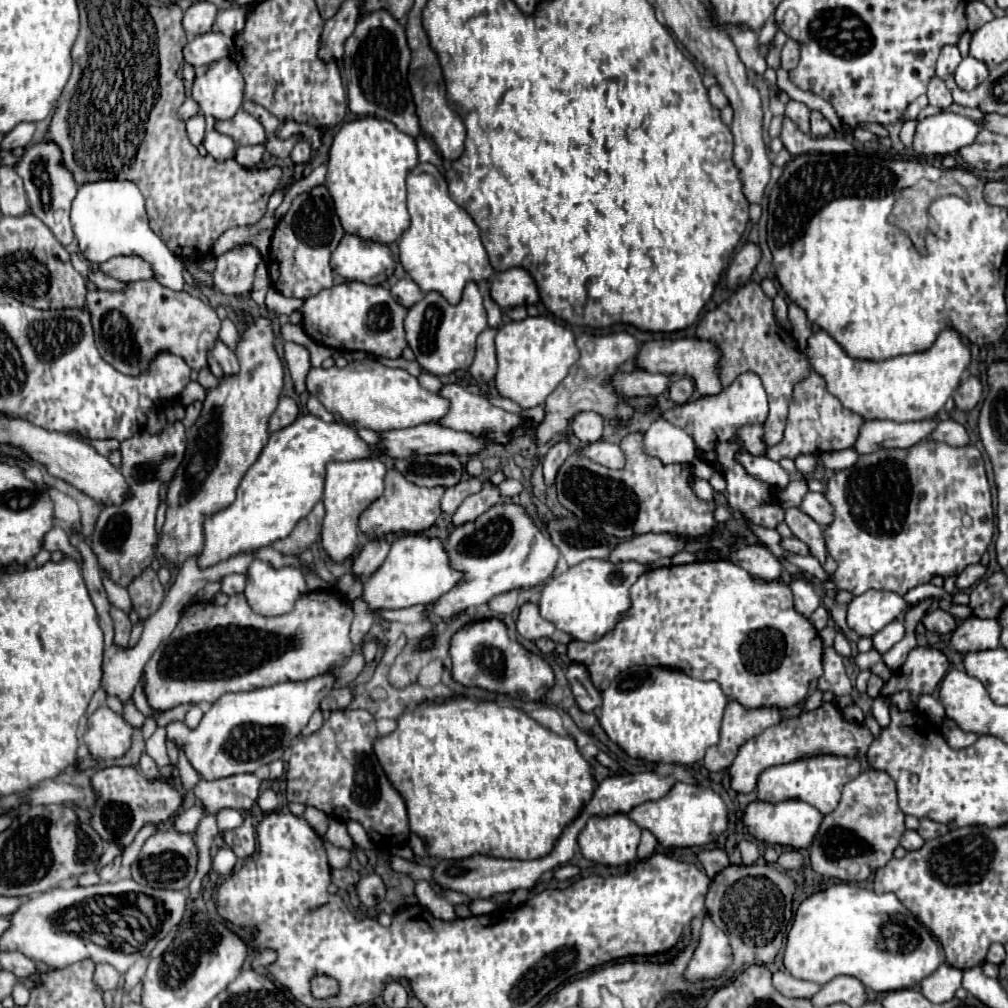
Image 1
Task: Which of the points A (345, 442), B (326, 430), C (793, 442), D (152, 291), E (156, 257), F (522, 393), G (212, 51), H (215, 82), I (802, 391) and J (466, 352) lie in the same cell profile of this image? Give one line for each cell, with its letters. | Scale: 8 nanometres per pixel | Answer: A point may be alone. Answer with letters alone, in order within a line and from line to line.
A B
C I
D
E
F
G
H
J

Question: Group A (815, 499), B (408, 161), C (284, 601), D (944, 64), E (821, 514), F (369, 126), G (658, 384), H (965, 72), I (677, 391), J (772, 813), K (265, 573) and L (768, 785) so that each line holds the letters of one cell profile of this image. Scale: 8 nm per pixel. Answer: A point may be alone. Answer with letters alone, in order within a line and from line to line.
A E
B F
C K
D
G
H
I
J
L

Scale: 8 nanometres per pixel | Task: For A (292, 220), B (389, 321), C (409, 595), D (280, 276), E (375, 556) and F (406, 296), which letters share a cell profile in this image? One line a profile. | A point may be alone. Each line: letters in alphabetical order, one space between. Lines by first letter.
A D
B
C
E
F

